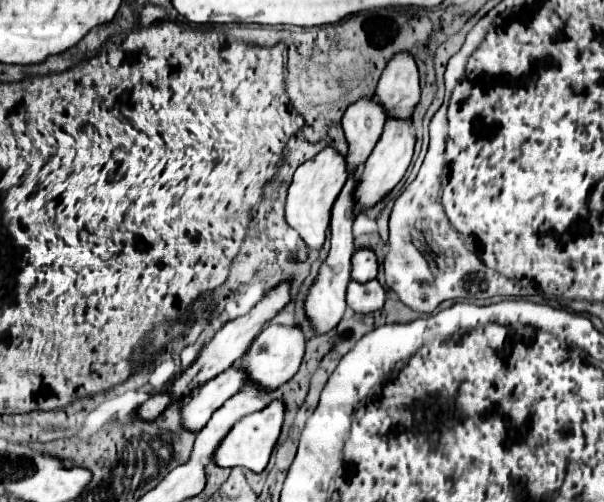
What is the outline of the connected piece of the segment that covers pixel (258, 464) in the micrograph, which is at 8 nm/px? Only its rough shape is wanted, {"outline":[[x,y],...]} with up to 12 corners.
{"outline":[[273,400],[233,424],[213,454],[221,468],[263,472],[285,406]]}

